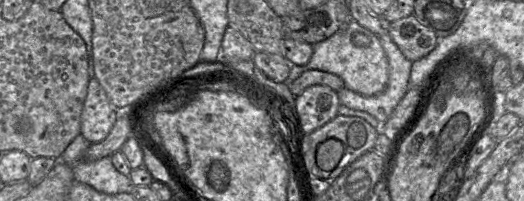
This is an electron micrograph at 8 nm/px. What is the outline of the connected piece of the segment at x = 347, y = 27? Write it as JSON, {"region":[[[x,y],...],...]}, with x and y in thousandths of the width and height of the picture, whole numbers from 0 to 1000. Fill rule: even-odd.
{"region":[[[668,95],[630,184],[597,219],[597,269],[580,323],[555,323],[544,408],[552,423],[586,348],[611,348],[647,378],[656,433],[693,478],[712,478],[727,463],[740,408],[740,299],[725,214],[721,174]],[[677,159],[693,164],[702,184],[702,224],[683,234],[670,189]]]}

